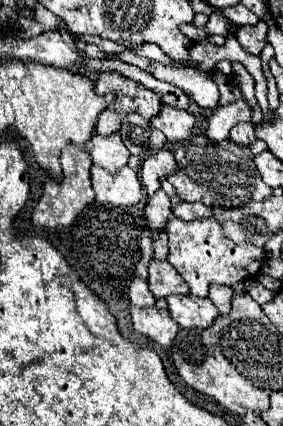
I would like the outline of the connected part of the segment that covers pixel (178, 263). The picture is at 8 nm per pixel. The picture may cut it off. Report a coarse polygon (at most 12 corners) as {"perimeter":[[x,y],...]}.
{"perimeter":[[215,216],[167,222],[169,264],[193,296],[261,272],[263,246],[231,242]]}

